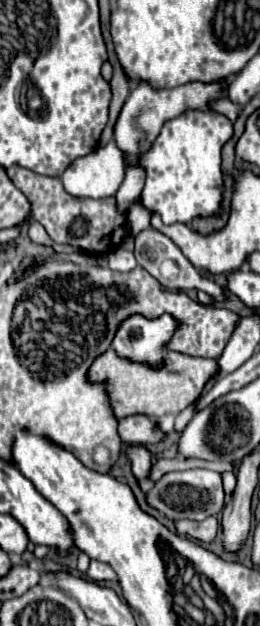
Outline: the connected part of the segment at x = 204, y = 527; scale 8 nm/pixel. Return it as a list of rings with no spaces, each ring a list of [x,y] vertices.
[[[208,516],[206,520],[202,522],[194,522],[194,520],[178,520],[176,522],[176,530],[180,534],[186,534],[186,536],[192,536],[204,544],[212,542],[218,534],[218,518],[216,516]]]

